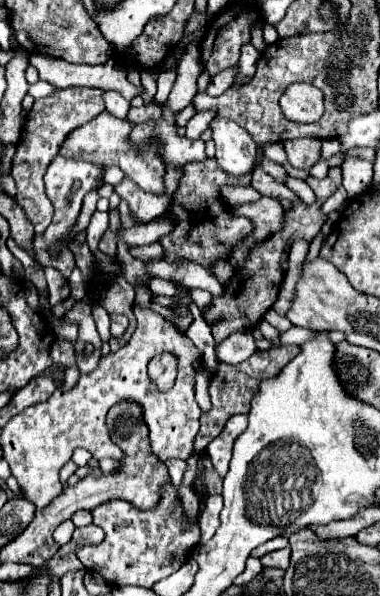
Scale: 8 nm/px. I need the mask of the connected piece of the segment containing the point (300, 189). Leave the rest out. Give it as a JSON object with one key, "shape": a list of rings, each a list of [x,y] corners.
{"shape":[[[288,176],[286,186],[288,186],[290,190],[294,190],[294,192],[302,198],[302,202],[306,202],[306,204],[314,204],[314,202],[316,202],[314,190],[312,190],[304,180],[296,180],[296,178],[290,178],[290,176]]]}

